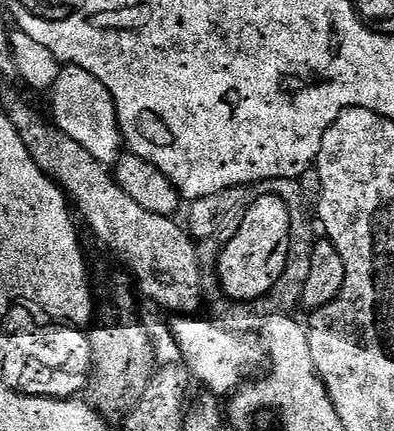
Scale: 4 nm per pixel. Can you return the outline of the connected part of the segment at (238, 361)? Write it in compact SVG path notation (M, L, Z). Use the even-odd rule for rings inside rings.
M177 316L171 324L171 334L179 348L182 357L182 363L189 371L190 375L197 381L203 382L210 393L217 396L230 395L242 385L244 380L250 379L257 371L261 362L266 361L266 349L262 346L262 339L255 338L252 333L232 332L228 328L209 322L207 320L199 320L197 316Z

